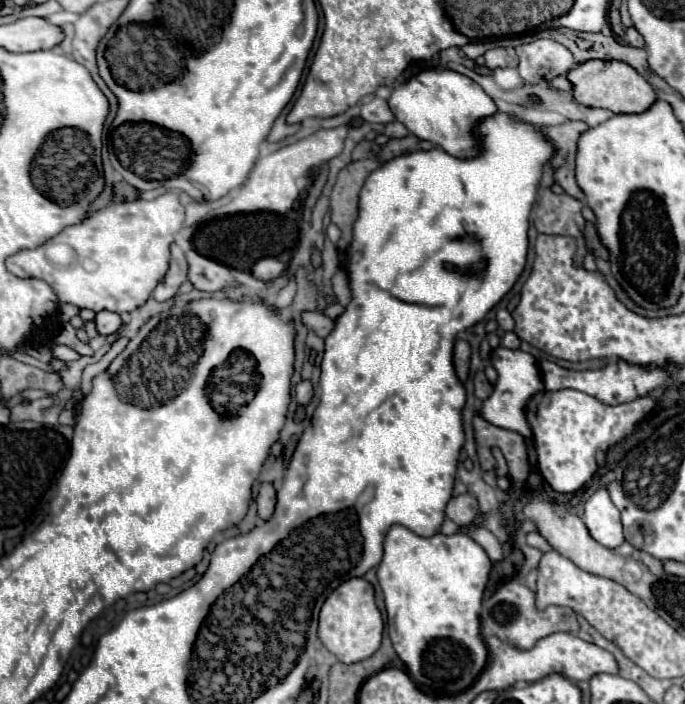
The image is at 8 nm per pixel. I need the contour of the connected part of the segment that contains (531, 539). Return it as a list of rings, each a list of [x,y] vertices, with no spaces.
[[[531,532],[531,534],[527,534],[527,544],[529,544],[529,546],[535,546],[535,548],[539,548],[539,550],[543,550],[543,552],[553,550],[553,548],[545,542],[545,538],[543,538],[539,532]]]

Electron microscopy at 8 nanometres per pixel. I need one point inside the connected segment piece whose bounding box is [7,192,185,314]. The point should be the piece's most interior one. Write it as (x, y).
(113, 260)

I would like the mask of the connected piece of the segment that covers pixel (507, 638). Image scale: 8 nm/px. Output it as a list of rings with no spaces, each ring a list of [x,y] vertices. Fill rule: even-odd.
[[[517,580],[505,582],[489,600],[483,602],[481,614],[481,634],[495,634],[503,642],[509,642],[511,646],[519,650],[533,648],[533,644],[553,632],[577,632],[579,622],[573,610],[563,606],[549,606],[547,610],[539,612],[535,608],[535,592],[531,592],[527,586],[519,584]]]

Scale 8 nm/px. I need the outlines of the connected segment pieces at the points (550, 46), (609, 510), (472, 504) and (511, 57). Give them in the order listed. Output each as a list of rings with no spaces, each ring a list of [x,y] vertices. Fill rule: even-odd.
[[[535,40],[531,44],[517,46],[519,74],[527,84],[551,82],[559,74],[567,74],[577,62],[573,54],[553,40]]]
[[[599,486],[589,496],[589,500],[585,502],[583,522],[589,534],[607,548],[617,548],[625,542],[623,528],[621,528],[621,516],[609,498],[607,486]]]
[[[459,494],[459,496],[453,496],[449,502],[447,502],[447,508],[445,508],[445,516],[451,518],[455,524],[459,526],[467,526],[475,520],[479,512],[479,504],[475,500],[473,494]]]
[[[493,48],[493,50],[487,50],[483,54],[483,58],[485,58],[485,66],[491,68],[491,70],[507,68],[507,66],[515,66],[517,64],[513,48]]]

